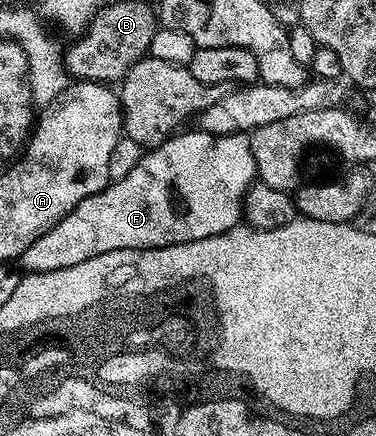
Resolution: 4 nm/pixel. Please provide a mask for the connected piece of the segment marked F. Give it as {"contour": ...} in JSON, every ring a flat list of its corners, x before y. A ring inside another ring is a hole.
{"contour":[[202,131,178,132,157,148,142,152,127,179,119,179,100,189,95,195,83,199,51,231,47,231,19,258,25,273,59,271,63,267,75,267,75,263,92,261,95,255,120,249,158,249,168,245,191,243,195,239,207,239,211,235,236,229,243,221,243,202,249,189,255,184,257,168,249,137,245,133,217,136]]}

